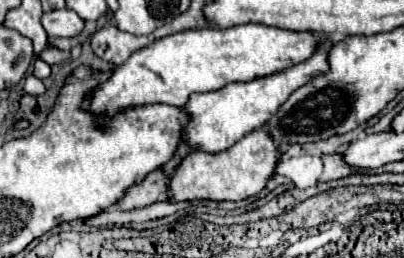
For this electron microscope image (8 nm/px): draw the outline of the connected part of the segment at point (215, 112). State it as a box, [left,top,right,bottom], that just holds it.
[183,38,333,152]

